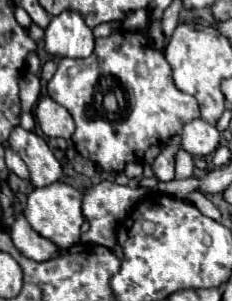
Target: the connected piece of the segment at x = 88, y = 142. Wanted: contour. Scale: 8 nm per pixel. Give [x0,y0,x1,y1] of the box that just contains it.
[47,32,201,172]

